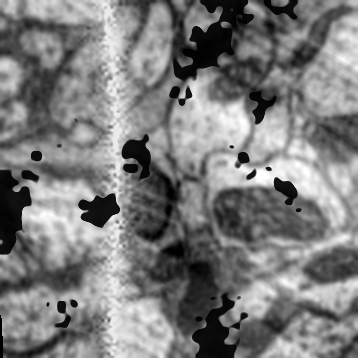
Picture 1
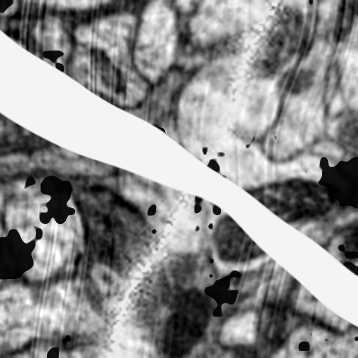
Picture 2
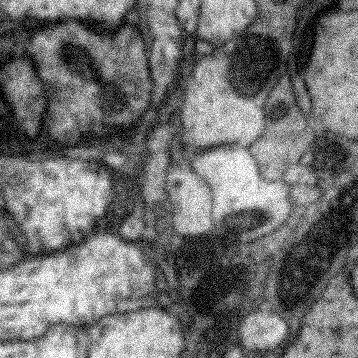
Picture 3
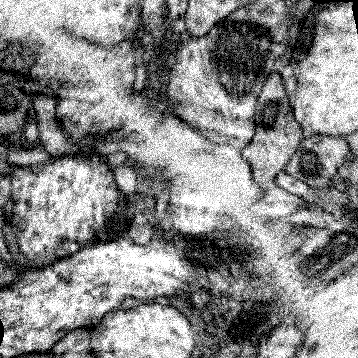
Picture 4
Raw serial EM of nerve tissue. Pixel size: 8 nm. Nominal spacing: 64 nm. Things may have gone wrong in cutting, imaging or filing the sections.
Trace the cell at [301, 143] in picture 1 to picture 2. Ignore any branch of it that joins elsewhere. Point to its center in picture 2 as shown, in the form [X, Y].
[326, 148]

